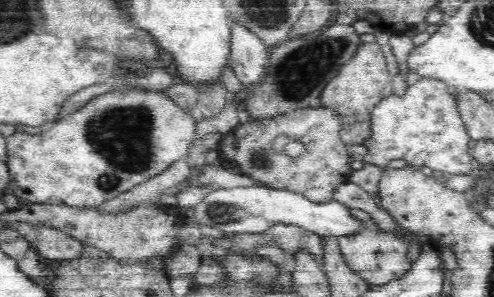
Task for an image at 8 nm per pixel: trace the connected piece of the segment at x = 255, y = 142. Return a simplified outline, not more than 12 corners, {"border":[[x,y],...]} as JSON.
{"border":[[336,111],[259,116],[221,163],[262,186],[333,199],[352,158]]}

